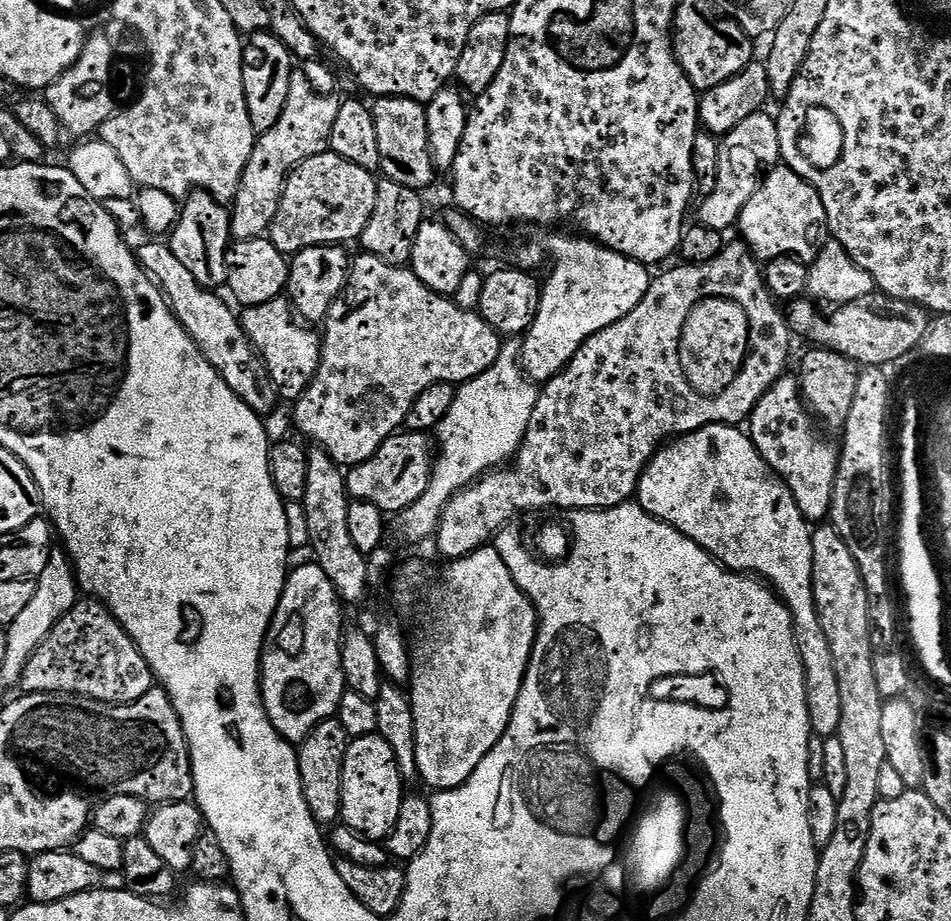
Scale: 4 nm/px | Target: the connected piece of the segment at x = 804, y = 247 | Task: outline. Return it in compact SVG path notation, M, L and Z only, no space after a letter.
M777 166L761 179L754 198L750 198L750 202L746 202L742 210L738 232L744 235L741 236L743 243L752 249L753 256L760 262L777 260L780 256L791 256L805 262L817 260L830 236L826 206L822 202L820 191L787 166Z

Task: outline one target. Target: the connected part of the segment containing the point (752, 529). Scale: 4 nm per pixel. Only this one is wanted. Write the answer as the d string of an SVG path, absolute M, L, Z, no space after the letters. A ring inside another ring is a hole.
M711 424L697 432L687 432L684 436L675 437L646 466L640 479L638 503L655 520L686 534L687 540L698 542L699 548L706 550L708 555L715 556L716 561L723 564L729 572L755 574L779 595L790 610L792 624L796 628L796 645L800 648L800 657L804 663L806 698L813 733L820 738L835 737L842 722L842 693L838 690L838 670L834 668L834 654L830 652L830 642L826 640L822 622L818 622L818 610L814 602L813 529L802 510L798 510L798 502L794 502L794 494L788 488L788 483L764 461L762 454L758 454L747 431L730 424Z

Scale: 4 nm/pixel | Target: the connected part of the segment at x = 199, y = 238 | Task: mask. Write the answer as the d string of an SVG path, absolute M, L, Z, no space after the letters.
M198 191L183 201L176 217L176 226L170 233L170 243L182 266L194 274L201 288L220 290L228 283L226 254L231 236L232 218L229 209L209 192Z

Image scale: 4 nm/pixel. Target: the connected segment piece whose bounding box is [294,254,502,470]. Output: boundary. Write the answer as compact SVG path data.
M360 254L357 260L355 257L351 261L348 284L344 288L344 293L332 303L332 308L328 311L328 318L322 325L322 343L324 353L320 359L318 374L314 378L314 382L310 382L306 394L302 394L294 404L294 408L296 408L296 428L306 439L313 440L311 443L315 447L327 451L333 462L344 470L366 462L366 458L370 458L376 453L378 446L382 446L382 442L386 442L405 427L410 410L414 406L418 394L422 394L422 390L426 390L435 384L454 384L457 386L465 384L466 381L472 380L478 374L490 370L490 366L494 366L494 362L500 357L502 351L500 333L496 332L480 317L479 311L462 308L456 303L455 299L440 296L437 292L430 291L413 274L411 267L395 268L393 264L382 262L382 258L367 254Z

